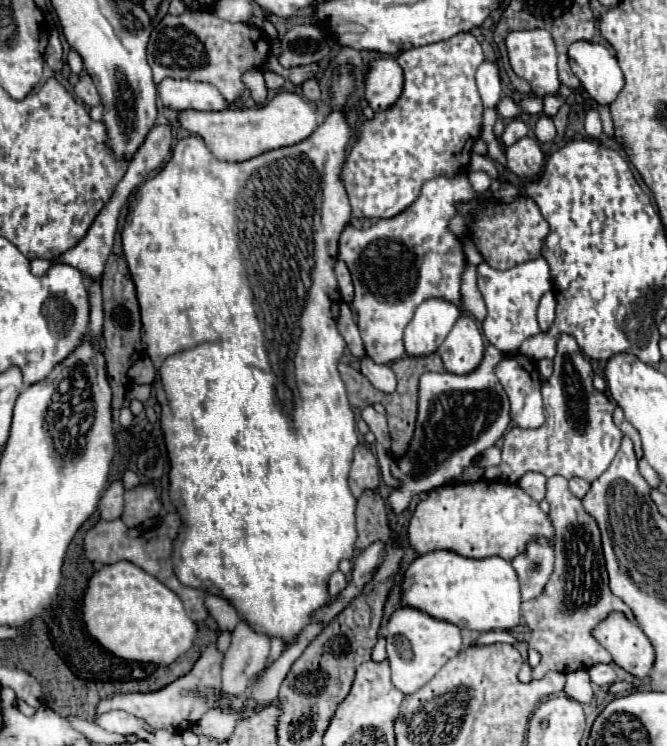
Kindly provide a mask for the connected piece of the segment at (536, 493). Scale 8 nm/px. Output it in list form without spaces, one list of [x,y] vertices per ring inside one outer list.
[[[529,472],[519,480],[519,486],[537,502],[541,502],[545,498],[545,482],[547,478],[543,474],[537,472]]]

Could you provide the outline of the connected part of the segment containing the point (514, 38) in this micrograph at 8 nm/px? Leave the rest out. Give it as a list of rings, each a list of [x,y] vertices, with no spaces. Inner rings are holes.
[[[519,30],[507,36],[507,52],[511,60],[513,72],[531,84],[531,92],[535,96],[555,94],[559,90],[557,80],[557,54],[553,38],[547,30]]]

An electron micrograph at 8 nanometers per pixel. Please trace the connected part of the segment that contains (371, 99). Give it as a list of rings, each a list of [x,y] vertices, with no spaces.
[[[393,58],[371,62],[365,74],[365,98],[369,106],[379,112],[397,102],[403,90],[403,70]]]

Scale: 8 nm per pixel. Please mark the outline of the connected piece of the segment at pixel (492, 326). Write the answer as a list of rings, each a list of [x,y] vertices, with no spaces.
[[[543,256],[517,264],[515,268],[509,270],[495,270],[487,262],[481,262],[477,266],[477,274],[479,274],[477,284],[487,306],[487,318],[483,320],[483,334],[501,352],[519,350],[523,340],[541,332],[537,324],[537,306],[541,296],[553,288],[549,264],[545,262]]]

